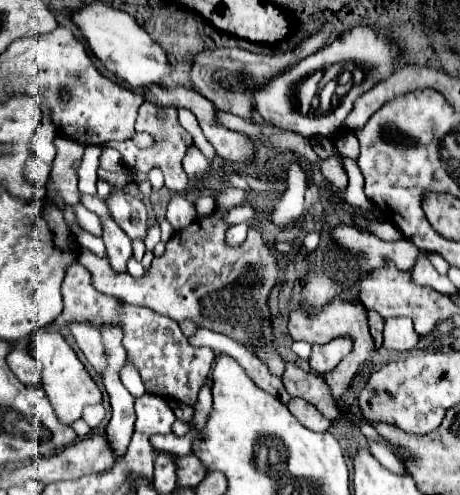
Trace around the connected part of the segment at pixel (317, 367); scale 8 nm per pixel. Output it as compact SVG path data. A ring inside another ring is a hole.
M350 336L334 338L324 346L312 346L310 366L314 372L326 374L326 372L334 370L340 364L340 360L352 352L352 348L354 348L354 342Z

